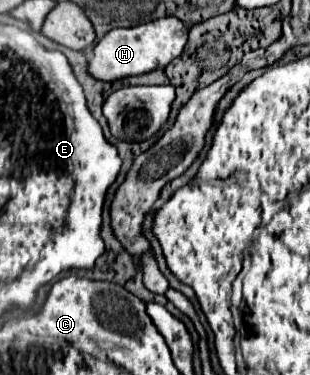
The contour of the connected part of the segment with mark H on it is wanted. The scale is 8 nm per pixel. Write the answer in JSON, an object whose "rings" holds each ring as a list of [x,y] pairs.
{"rings":[[[165,17],[159,21],[149,21],[129,29],[111,29],[95,47],[93,57],[87,61],[87,71],[97,81],[117,81],[131,75],[149,73],[153,69],[169,65],[181,55],[187,43],[187,27],[175,17]]]}

